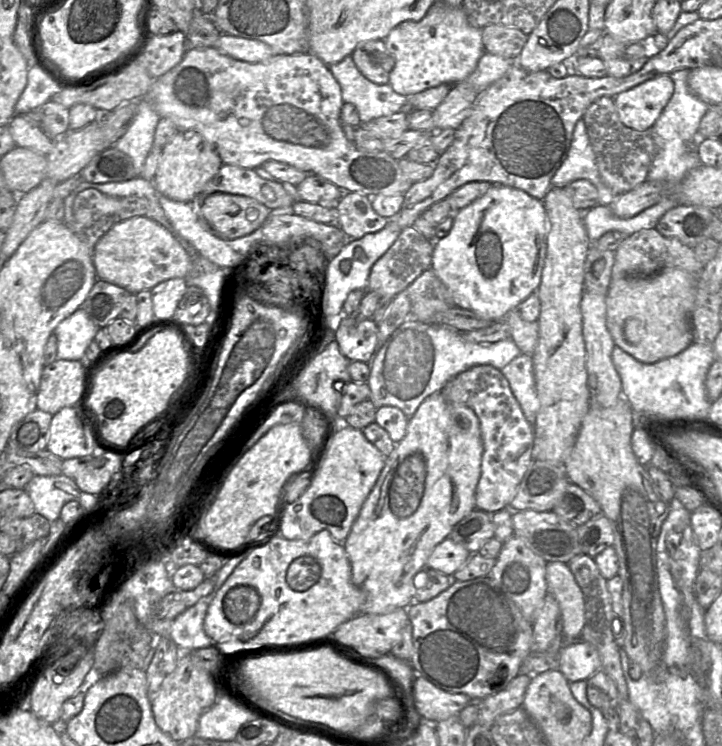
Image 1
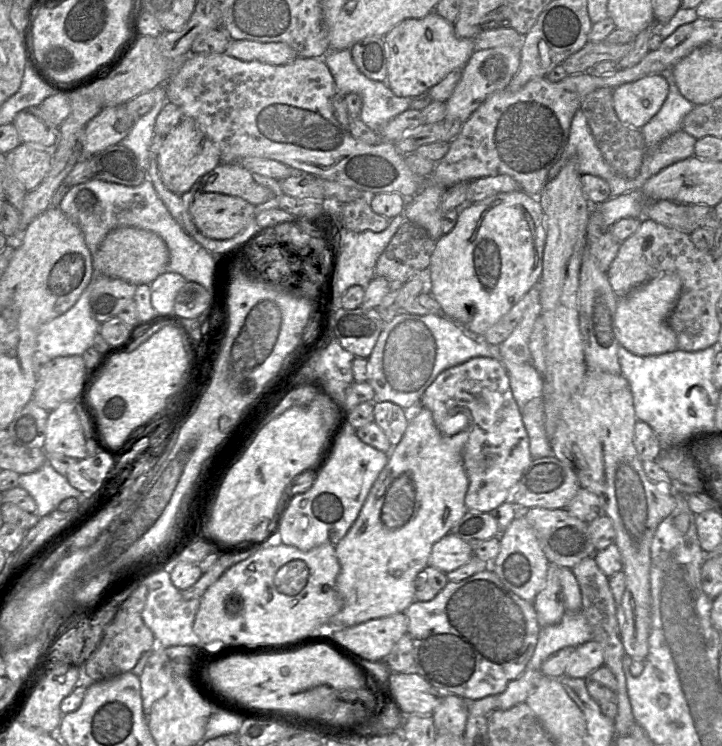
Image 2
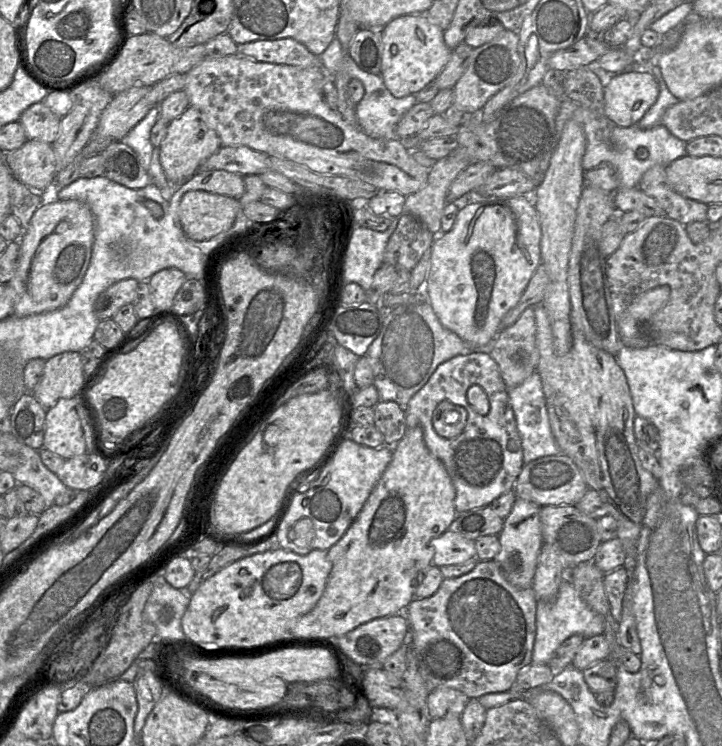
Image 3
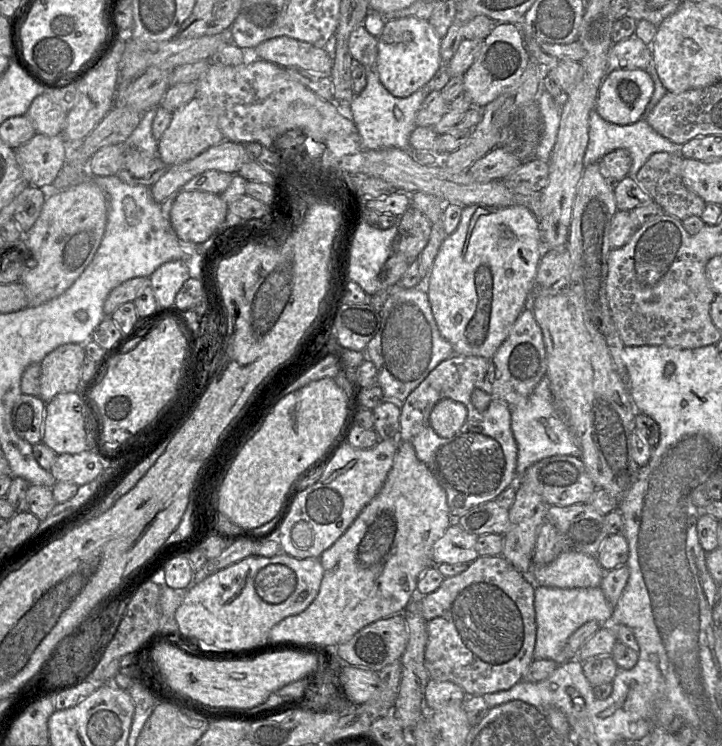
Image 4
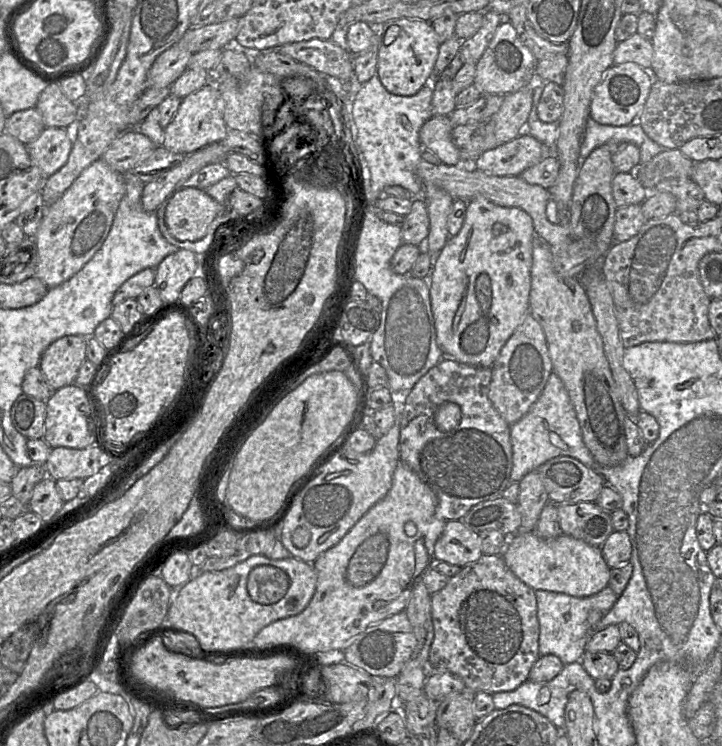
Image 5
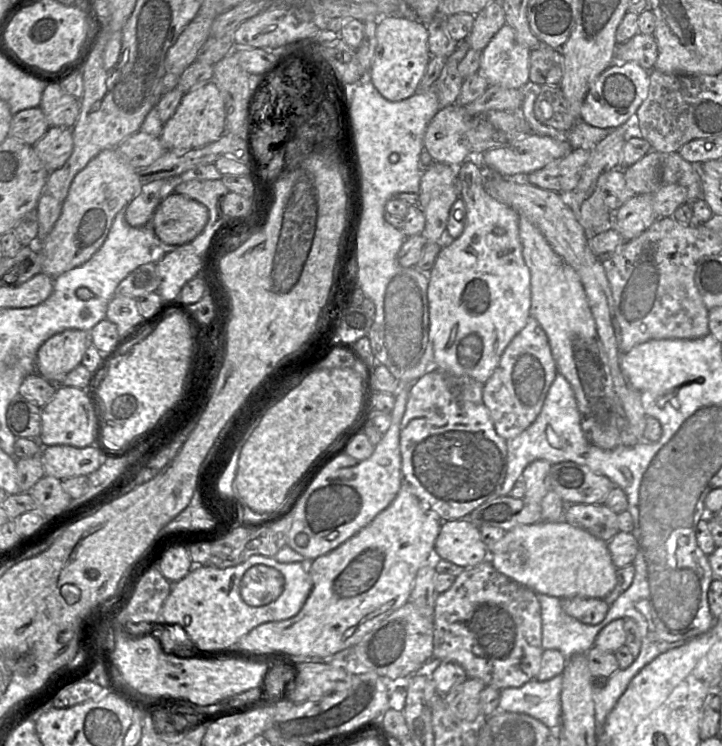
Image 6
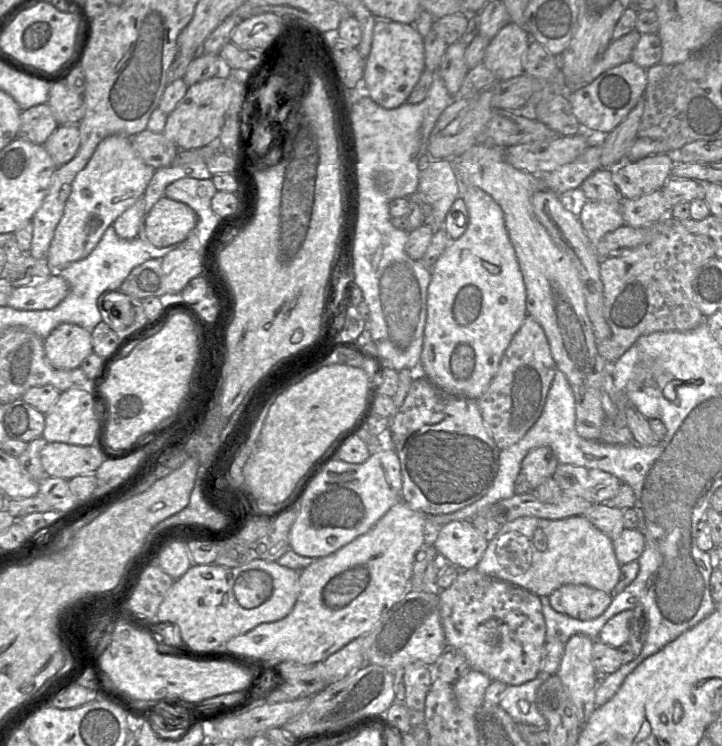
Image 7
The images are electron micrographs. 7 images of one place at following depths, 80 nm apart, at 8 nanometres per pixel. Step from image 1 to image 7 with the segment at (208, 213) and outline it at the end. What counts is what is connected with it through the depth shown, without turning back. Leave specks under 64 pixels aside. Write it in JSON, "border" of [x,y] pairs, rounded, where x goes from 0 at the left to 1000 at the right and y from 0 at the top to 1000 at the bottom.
{"border":[[[229,263],[199,288],[205,323],[217,332],[251,327],[271,299],[273,288],[263,276]]]}

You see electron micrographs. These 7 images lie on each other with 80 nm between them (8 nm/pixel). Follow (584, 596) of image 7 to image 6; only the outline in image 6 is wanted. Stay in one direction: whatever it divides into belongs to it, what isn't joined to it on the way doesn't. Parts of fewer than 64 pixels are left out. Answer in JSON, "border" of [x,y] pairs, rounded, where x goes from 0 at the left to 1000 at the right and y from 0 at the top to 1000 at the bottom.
{"border":[[[792,800],[776,802],[777,814],[788,826],[814,838],[830,836],[839,826],[845,811],[837,803]]]}

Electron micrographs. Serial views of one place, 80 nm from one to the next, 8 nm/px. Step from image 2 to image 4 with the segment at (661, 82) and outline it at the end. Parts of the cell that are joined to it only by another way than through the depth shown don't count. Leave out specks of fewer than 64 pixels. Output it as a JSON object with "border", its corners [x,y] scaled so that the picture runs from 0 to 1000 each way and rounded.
{"border":[[[889,92],[842,95],[828,122],[824,149],[841,164],[871,168],[891,160],[906,125],[906,107]]]}

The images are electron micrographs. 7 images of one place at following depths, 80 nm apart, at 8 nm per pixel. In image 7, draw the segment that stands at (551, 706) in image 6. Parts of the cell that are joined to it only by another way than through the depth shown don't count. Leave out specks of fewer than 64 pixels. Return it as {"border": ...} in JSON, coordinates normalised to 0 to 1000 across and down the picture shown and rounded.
{"border":[[[745,905],[741,910],[722,918],[702,918],[691,945],[716,969],[735,971],[747,977],[758,979],[758,968],[742,946],[744,926],[755,906]]]}

